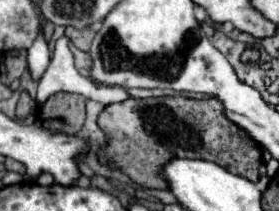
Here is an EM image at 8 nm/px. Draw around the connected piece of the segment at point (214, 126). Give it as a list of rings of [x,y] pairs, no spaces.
[[[149,97],[127,99],[107,105],[99,117],[99,127],[107,133],[109,145],[99,153],[101,161],[117,163],[137,185],[149,189],[167,189],[167,183],[155,183],[157,157],[187,157],[213,161],[231,173],[259,181],[259,165],[263,163],[261,145],[249,133],[239,129],[223,113],[219,99],[185,99],[185,97]]]

